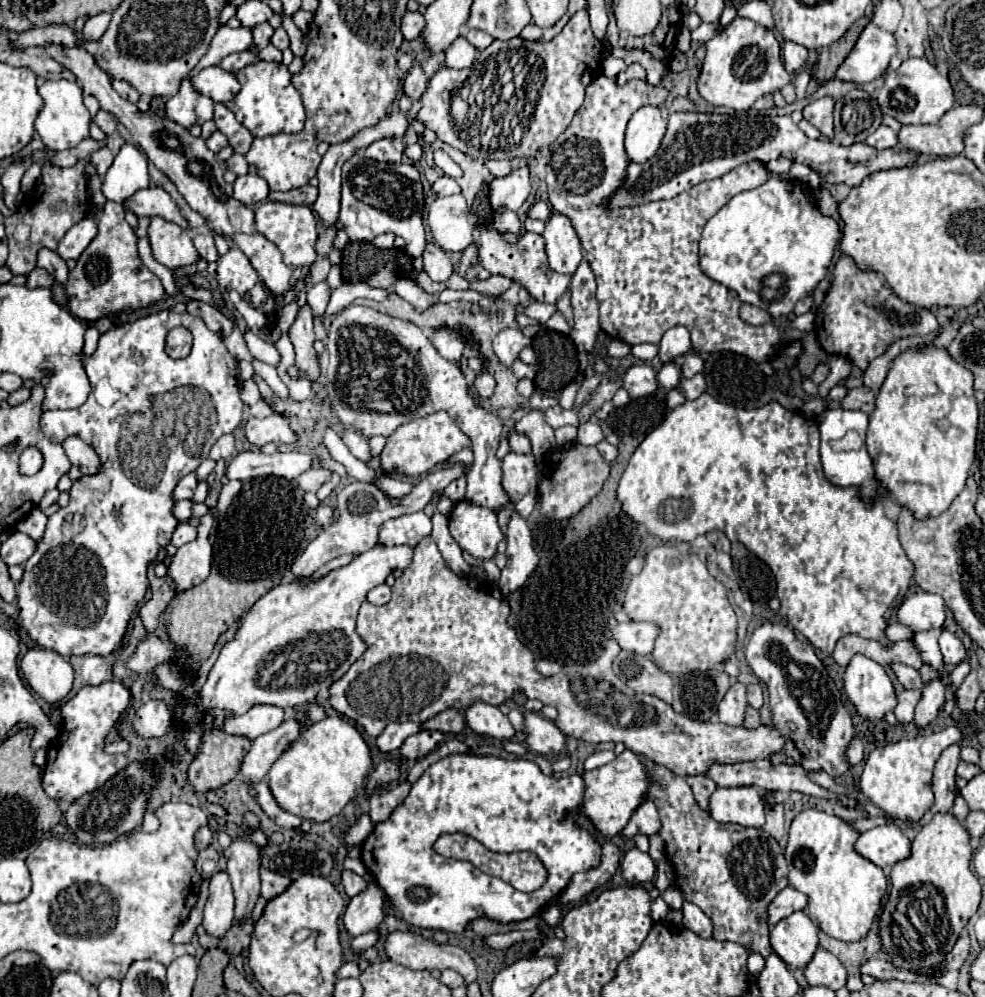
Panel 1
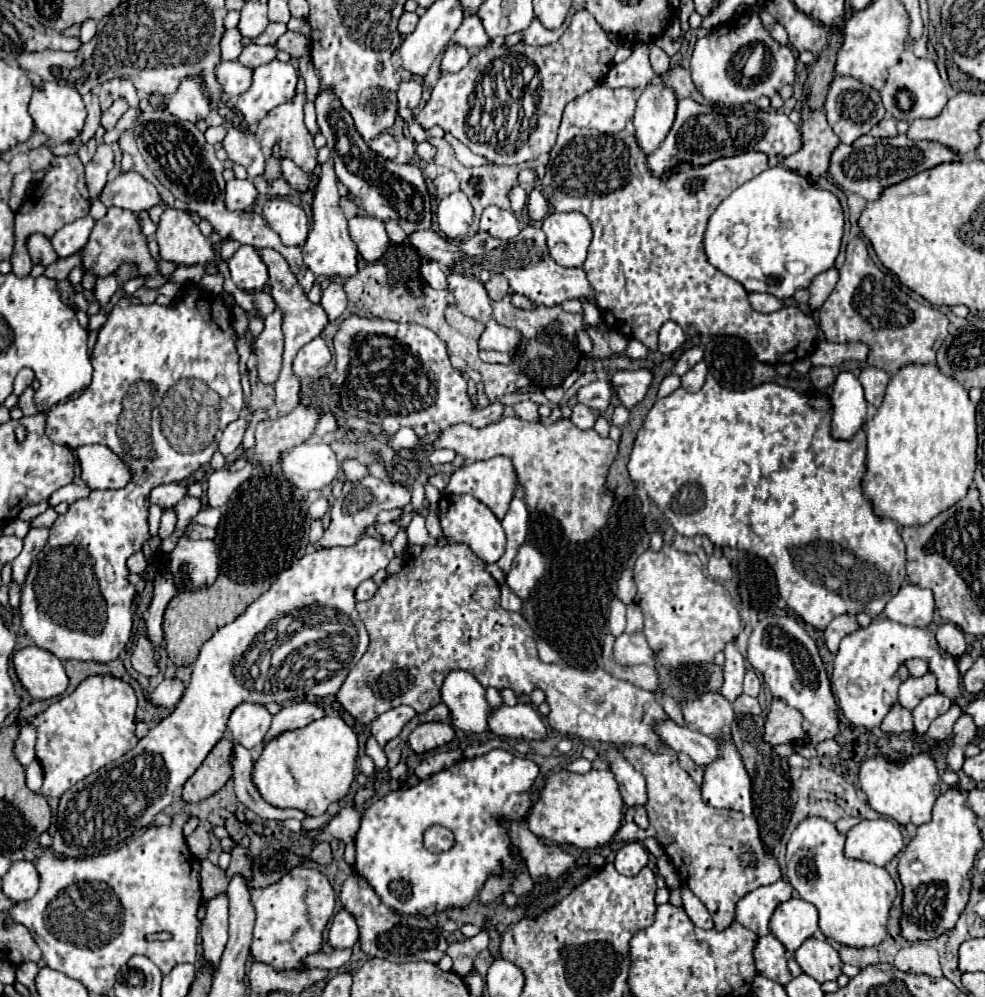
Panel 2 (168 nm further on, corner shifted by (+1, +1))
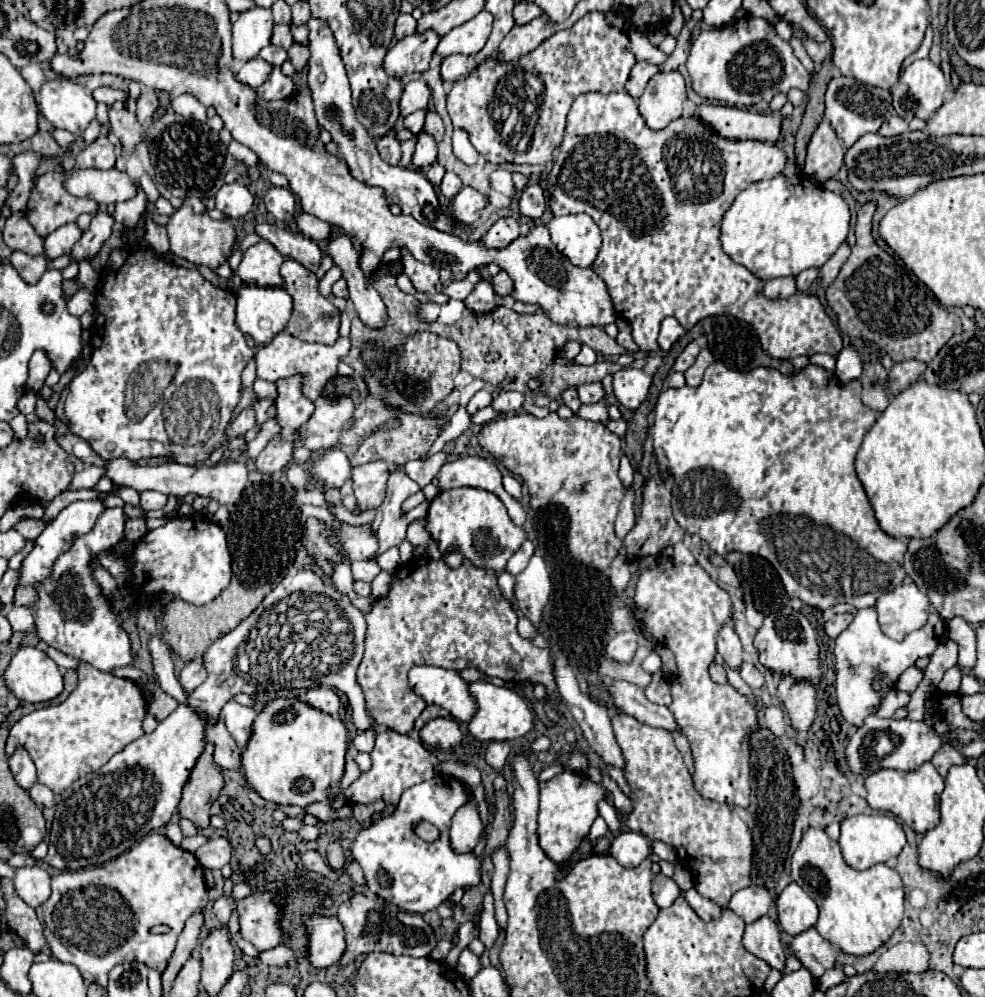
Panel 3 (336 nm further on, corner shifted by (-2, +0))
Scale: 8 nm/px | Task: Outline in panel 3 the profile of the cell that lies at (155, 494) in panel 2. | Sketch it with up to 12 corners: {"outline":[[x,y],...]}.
{"outline":[[155,490],[141,492],[141,508],[165,508],[167,496]]}

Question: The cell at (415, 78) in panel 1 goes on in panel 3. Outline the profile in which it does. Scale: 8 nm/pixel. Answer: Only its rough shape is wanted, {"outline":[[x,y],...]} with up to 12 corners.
{"outline":[[421,80],[403,88],[401,116],[427,110],[431,92]]}

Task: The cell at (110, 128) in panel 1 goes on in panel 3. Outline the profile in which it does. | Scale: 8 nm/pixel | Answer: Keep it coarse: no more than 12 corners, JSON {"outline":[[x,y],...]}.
{"outline":[[111,108],[109,124],[125,150],[143,138],[135,114]]}

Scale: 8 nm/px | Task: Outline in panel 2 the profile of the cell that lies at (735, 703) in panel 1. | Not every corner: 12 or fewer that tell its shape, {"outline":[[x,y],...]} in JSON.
{"outline":[[730,641],[724,647],[724,685],[734,701],[742,693],[746,659]]}

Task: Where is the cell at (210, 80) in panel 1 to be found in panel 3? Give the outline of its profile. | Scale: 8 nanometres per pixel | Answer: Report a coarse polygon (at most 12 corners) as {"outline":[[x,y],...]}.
{"outline":[[261,58],[245,62],[235,78],[249,88],[259,88],[271,74]]}

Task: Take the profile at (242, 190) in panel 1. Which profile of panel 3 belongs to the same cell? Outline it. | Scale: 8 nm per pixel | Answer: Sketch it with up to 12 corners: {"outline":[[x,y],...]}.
{"outline":[[241,182],[225,184],[215,206],[229,218],[253,208],[253,194]]}

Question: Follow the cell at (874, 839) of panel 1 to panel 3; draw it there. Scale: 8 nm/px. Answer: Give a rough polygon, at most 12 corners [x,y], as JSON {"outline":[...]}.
{"outline":[[859,814],[841,822],[845,862],[867,870],[905,846],[893,816]]}

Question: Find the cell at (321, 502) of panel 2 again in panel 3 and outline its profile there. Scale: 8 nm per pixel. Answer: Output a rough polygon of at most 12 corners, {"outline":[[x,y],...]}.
{"outline":[[371,560],[351,562],[353,578],[371,582],[379,564]]}

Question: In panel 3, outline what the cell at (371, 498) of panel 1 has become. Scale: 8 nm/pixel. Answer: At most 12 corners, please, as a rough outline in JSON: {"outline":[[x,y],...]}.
{"outline":[[383,460],[353,468],[357,514],[387,494]]}

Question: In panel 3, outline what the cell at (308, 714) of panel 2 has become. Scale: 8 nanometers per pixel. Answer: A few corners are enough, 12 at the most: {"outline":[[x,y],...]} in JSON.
{"outline":[[311,688],[301,700],[335,716],[339,696],[331,688]]}

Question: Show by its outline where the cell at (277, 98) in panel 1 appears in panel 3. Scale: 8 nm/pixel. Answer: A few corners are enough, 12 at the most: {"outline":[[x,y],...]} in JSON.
{"outline":[[281,68],[257,88],[263,100],[283,100],[295,92],[295,82]]}

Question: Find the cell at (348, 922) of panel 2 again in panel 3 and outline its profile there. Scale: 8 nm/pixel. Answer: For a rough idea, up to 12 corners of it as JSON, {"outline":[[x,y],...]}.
{"outline":[[313,914],[309,960],[317,968],[339,962],[347,942],[335,916]]}

